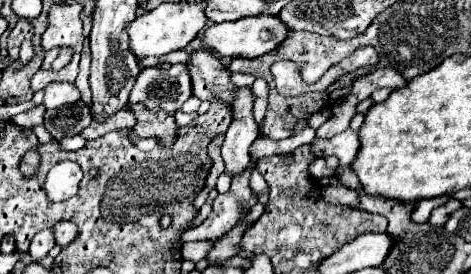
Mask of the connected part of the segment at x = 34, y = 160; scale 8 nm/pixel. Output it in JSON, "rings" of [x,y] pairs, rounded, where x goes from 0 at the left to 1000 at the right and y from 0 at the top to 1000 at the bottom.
{"rings":[[[64,544],[47,577],[42,624],[55,650],[68,650],[83,613],[85,566],[76,544]]]}

